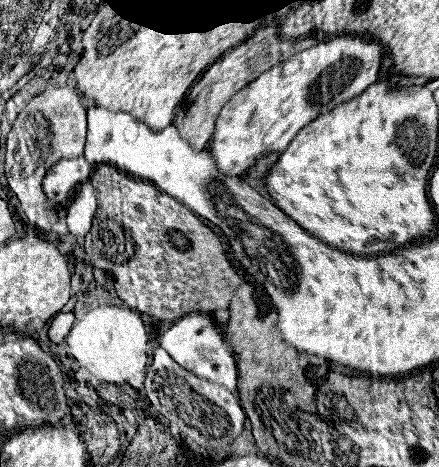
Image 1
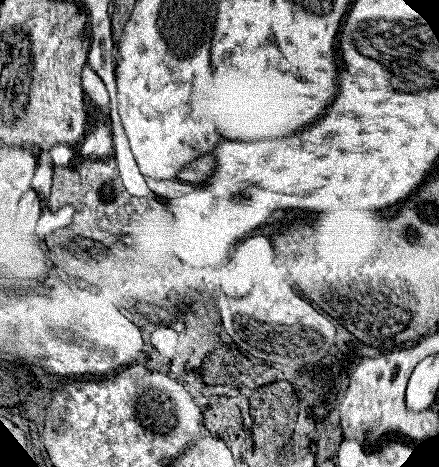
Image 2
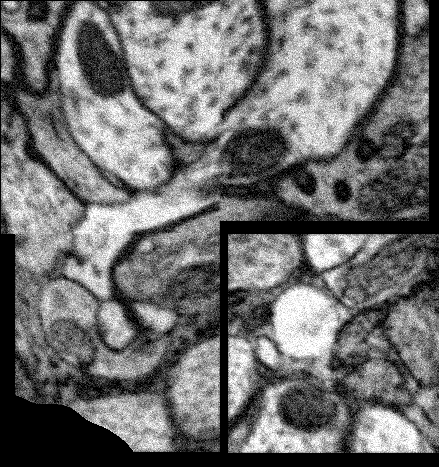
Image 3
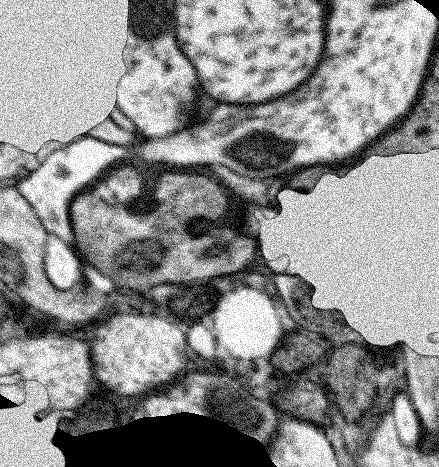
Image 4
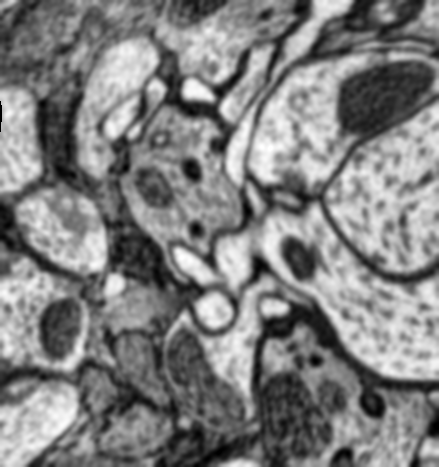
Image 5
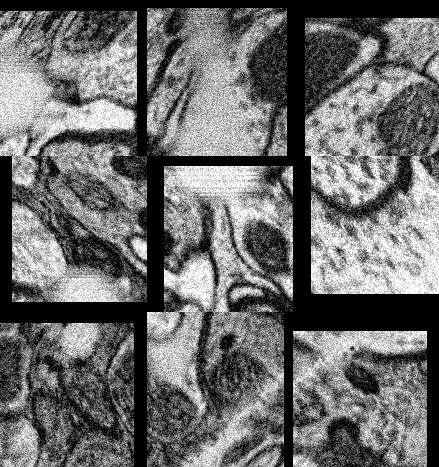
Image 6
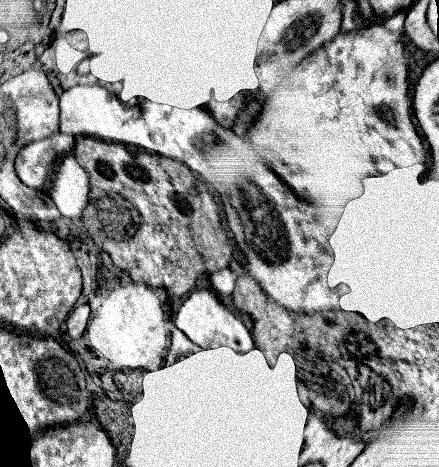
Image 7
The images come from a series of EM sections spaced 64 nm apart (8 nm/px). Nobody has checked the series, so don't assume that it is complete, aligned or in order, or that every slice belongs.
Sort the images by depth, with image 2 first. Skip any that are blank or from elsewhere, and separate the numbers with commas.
2, 5, 6, 4, 3, 1, 7

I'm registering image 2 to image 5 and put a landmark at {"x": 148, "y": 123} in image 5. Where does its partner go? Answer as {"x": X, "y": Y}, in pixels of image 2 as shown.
{"x": 50, "y": 210}

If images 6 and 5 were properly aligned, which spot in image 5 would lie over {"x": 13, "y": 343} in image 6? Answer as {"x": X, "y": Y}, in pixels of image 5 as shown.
{"x": 68, "y": 306}

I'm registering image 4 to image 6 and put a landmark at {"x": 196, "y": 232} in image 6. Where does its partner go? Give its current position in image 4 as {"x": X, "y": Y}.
{"x": 209, "y": 197}

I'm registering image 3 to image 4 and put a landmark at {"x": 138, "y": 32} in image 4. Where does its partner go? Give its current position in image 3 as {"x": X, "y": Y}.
{"x": 97, "y": 94}

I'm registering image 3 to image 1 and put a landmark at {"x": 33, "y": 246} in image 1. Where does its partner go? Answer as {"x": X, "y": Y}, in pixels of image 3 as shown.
{"x": 180, "y": 377}

